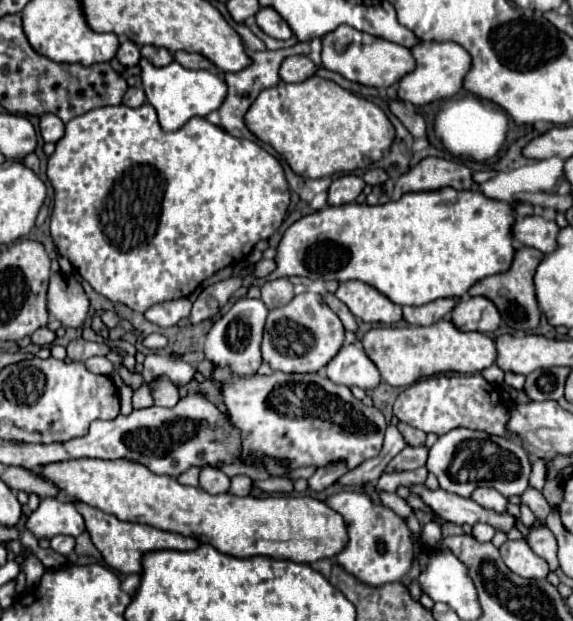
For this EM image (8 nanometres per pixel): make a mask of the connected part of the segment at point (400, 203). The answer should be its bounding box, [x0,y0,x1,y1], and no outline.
[253,188,515,306]

